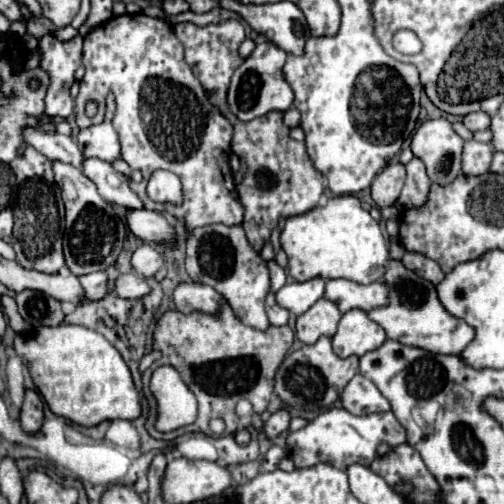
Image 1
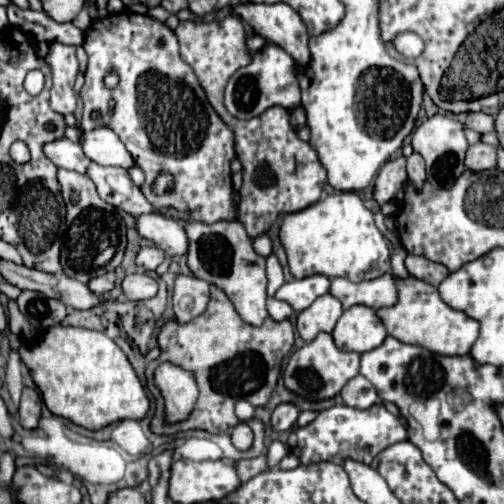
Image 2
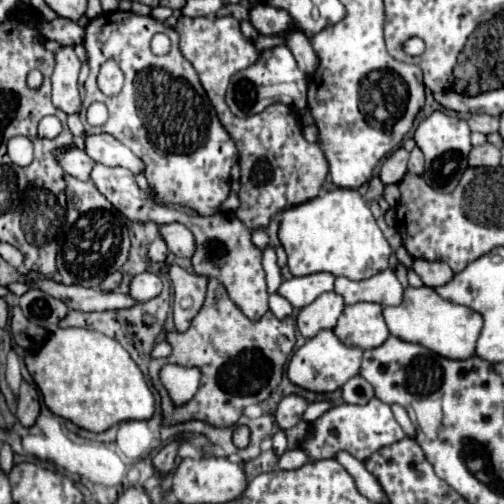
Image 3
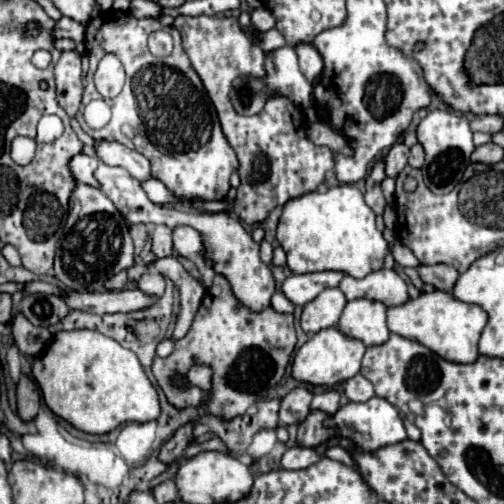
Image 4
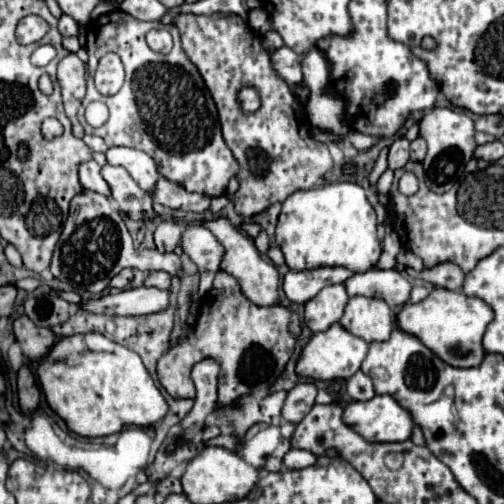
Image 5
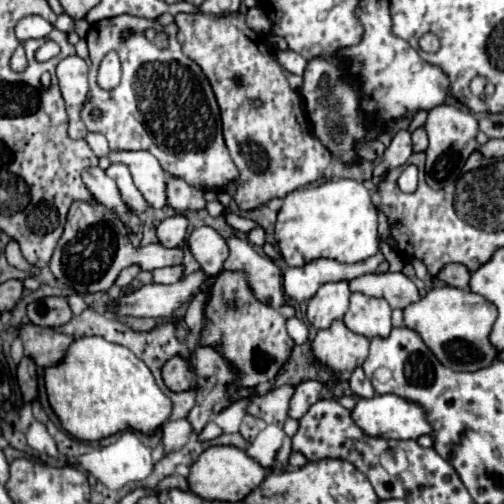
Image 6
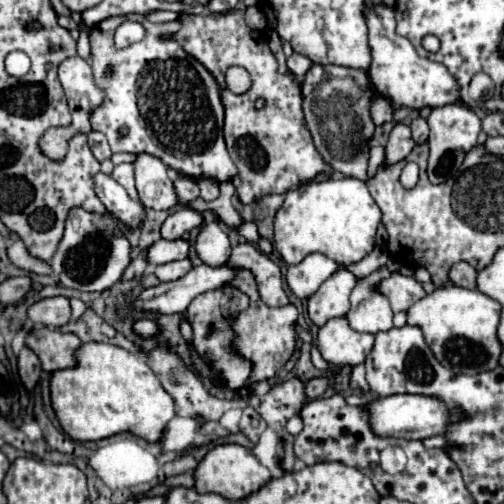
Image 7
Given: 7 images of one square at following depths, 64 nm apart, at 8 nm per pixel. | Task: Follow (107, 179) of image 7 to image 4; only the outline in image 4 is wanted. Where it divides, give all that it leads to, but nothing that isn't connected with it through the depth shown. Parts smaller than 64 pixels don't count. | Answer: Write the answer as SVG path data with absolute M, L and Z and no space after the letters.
M78 154L70 160L70 170L74 174L74 178L82 184L88 184L88 186L94 186L94 188L100 188L100 182L94 178L94 170L98 166L98 160L96 158L90 158L86 154Z

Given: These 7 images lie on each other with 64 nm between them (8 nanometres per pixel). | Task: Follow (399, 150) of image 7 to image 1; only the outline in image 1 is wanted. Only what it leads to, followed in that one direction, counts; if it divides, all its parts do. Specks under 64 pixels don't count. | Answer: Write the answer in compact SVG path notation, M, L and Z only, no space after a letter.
M400 162L388 164L384 172L380 172L372 182L372 200L376 202L376 206L378 208L392 206L404 188L404 180L406 180L404 164Z

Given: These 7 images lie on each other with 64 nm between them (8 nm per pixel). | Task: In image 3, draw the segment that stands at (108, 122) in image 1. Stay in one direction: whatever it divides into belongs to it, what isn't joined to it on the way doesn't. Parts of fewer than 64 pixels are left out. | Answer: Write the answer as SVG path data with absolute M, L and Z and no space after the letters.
M96 134L86 138L86 152L104 166L126 166L134 174L144 172L144 162L110 134Z

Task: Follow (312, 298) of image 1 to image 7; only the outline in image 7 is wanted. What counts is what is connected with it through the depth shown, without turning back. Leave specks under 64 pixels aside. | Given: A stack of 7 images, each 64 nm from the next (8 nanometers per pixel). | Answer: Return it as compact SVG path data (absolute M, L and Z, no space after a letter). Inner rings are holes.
M374 248L372 254L368 254L364 260L356 262L356 264L350 264L348 270L356 276L356 278L364 278L368 274L372 274L374 270L378 270L380 266L384 266L388 262L388 254L384 248ZM308 254L300 264L294 264L294 266L288 266L288 272L286 272L286 282L290 286L290 290L300 298L300 300L306 300L310 298L318 286L330 278L340 266L330 260L328 256L324 254Z

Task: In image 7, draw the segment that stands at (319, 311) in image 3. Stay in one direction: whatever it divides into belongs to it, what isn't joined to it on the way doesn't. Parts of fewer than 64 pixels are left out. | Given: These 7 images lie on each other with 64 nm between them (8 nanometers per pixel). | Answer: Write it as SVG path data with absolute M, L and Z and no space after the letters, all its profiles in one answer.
M340 266L310 298L308 298L308 316L316 326L324 326L330 318L346 316L350 308L350 292L356 286L358 278Z

